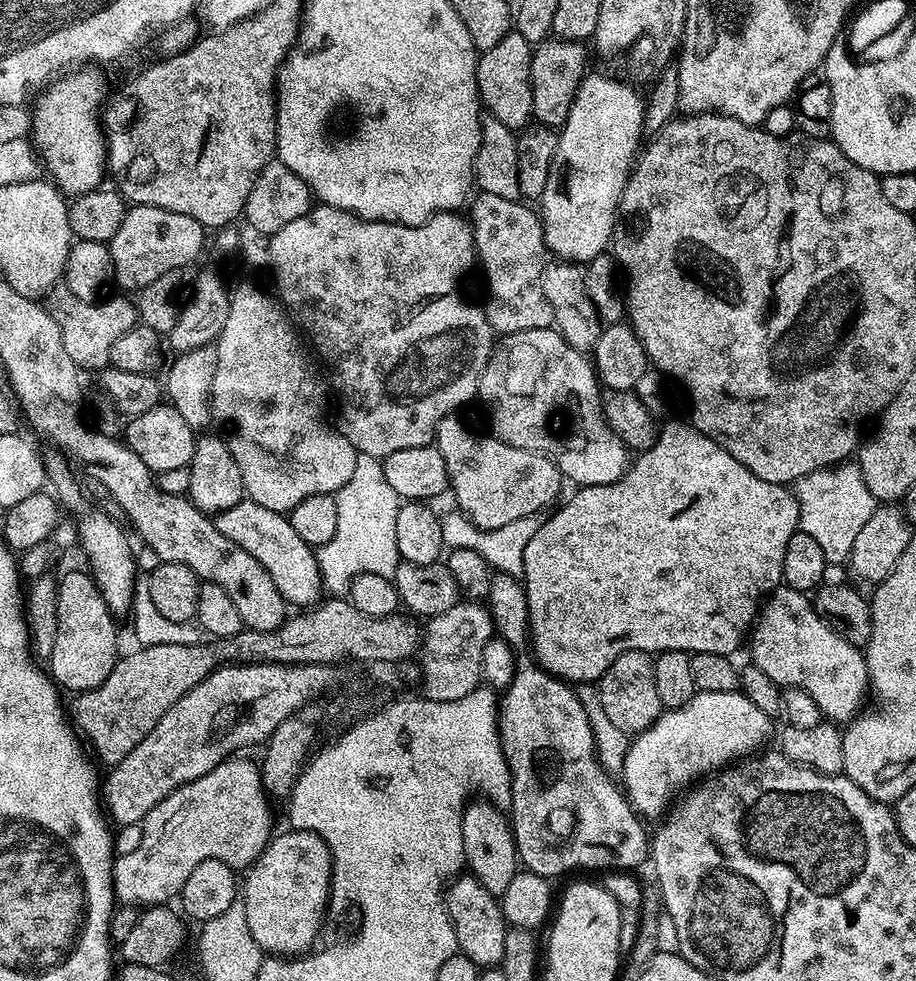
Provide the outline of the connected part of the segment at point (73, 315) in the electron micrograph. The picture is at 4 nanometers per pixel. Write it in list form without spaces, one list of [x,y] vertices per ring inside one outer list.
[[[65,291],[53,304],[50,304],[52,316],[58,322],[58,330],[62,330],[62,346],[66,346],[70,362],[74,362],[81,370],[87,368],[103,370],[109,367],[108,359],[114,342],[118,342],[118,338],[122,338],[126,330],[136,327],[138,323],[138,308],[133,301],[131,304],[120,296],[114,297],[113,300],[103,300],[83,301]]]

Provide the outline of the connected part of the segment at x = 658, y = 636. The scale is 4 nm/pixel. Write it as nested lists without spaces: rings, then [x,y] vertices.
[[[695,426],[687,427],[668,428],[665,432],[663,429],[657,435],[656,445],[650,450],[639,453],[618,482],[577,487],[576,493],[564,505],[561,503],[552,517],[548,516],[543,521],[538,534],[531,539],[526,548],[522,583],[528,599],[530,650],[540,667],[551,676],[559,676],[560,679],[569,682],[581,680],[579,682],[581,685],[588,686],[599,681],[600,675],[614,662],[614,658],[630,650],[649,654],[670,650],[689,654],[697,652],[731,654],[741,651],[743,644],[740,643],[743,640],[745,643],[762,607],[762,601],[781,583],[786,542],[790,542],[790,538],[800,527],[797,493],[791,487],[771,484],[758,478],[758,474],[746,470],[746,466],[742,466],[742,462],[738,462],[734,454],[718,446],[718,442],[702,434]]]

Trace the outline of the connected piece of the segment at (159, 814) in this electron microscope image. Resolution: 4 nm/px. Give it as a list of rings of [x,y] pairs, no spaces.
[[[244,758],[224,760],[210,774],[162,798],[146,814],[136,848],[112,861],[112,887],[121,905],[164,906],[175,901],[194,866],[206,858],[218,858],[237,870],[251,869],[274,835],[272,808],[261,769],[240,759]]]

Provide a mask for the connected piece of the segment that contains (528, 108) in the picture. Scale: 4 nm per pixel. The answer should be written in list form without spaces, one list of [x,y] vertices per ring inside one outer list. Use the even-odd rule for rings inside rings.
[[[511,30],[496,46],[481,51],[476,62],[476,91],[487,115],[502,122],[502,126],[513,130],[529,127],[532,114],[532,83],[530,62],[533,45],[522,38],[522,34]]]

